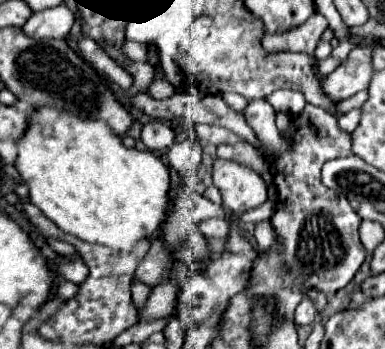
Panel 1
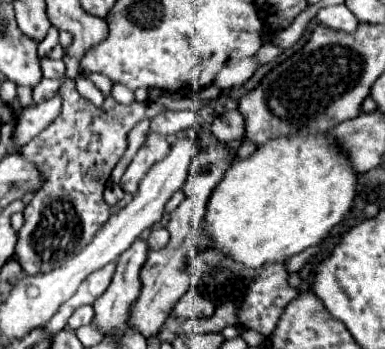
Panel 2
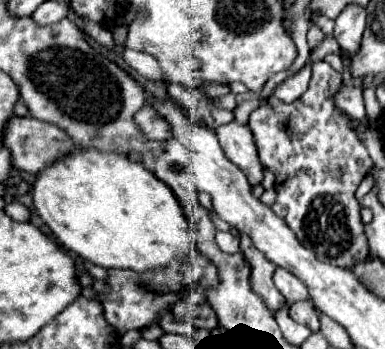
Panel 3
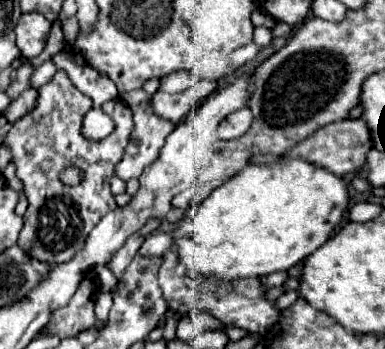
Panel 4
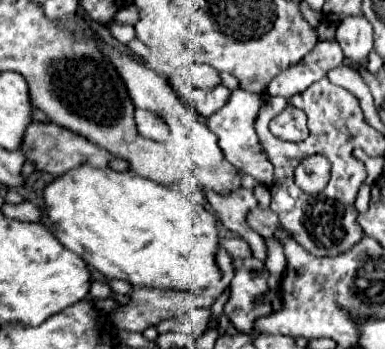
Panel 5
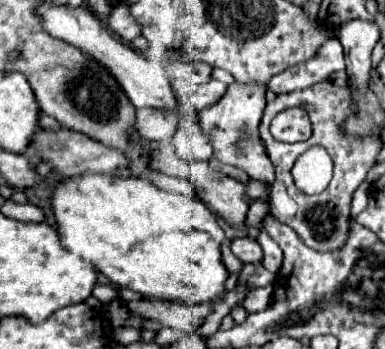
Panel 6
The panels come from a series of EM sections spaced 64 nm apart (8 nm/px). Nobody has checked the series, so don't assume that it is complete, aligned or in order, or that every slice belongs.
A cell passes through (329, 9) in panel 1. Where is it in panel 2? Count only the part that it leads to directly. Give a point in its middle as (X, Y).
(6, 48)

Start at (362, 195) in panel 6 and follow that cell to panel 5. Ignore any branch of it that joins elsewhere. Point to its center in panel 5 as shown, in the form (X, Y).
(362, 203)

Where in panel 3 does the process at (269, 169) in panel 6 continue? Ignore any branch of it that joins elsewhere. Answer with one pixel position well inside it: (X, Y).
(238, 140)

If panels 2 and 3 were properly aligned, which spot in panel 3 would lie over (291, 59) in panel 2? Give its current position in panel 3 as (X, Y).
(93, 59)

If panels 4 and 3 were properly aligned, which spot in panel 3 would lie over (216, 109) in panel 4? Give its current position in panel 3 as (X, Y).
(168, 109)

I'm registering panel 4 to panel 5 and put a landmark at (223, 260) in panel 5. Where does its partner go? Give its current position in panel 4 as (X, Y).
(161, 260)

